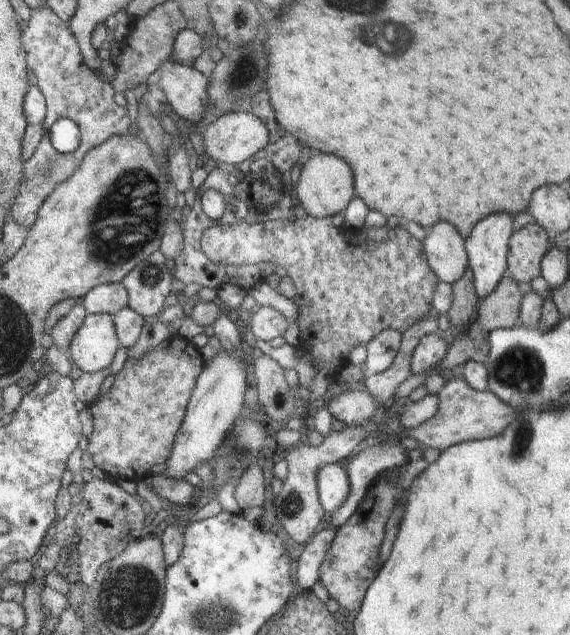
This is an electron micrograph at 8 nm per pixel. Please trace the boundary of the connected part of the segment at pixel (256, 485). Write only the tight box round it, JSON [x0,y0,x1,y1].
[234,463,265,510]

